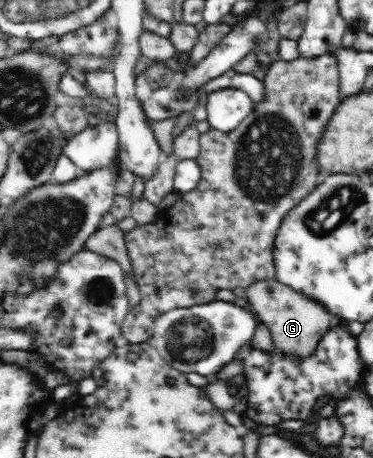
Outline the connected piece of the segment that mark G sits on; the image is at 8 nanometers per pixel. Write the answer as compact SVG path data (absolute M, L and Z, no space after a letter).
M276 278L251 283L244 291L244 295L260 321L270 328L274 347L286 357L294 357L298 360L308 359L319 346L323 335L332 329L331 315L328 315L328 310L324 311L320 303L312 303L310 298L304 299L303 294L285 286Z

